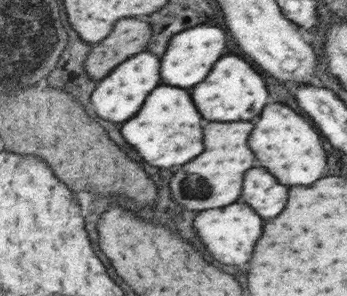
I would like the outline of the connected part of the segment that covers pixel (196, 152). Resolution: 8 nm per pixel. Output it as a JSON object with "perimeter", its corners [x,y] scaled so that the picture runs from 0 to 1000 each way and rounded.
{"perimeter":[[[464,291],[447,318],[435,318],[435,345],[424,345],[412,385],[401,385],[389,412],[366,412],[354,446],[424,547],[464,568],[545,554],[597,507],[591,392],[573,378],[556,318],[510,291]]]}

